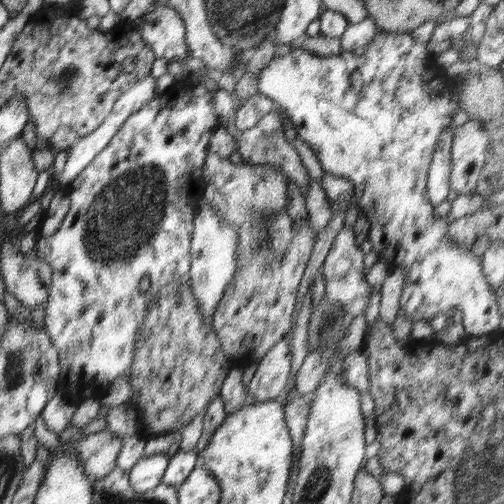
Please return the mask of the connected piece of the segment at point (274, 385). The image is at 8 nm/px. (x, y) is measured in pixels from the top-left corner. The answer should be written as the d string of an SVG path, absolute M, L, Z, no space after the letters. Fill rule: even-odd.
M285 337L279 340L257 364L254 376L247 386L253 402L281 398L284 394L292 364L288 341Z

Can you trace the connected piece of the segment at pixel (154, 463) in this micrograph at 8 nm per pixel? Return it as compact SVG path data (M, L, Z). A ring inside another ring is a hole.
M158 453L150 457L142 457L128 471L129 483L134 492L150 492L162 483L162 477L167 469L169 456Z

